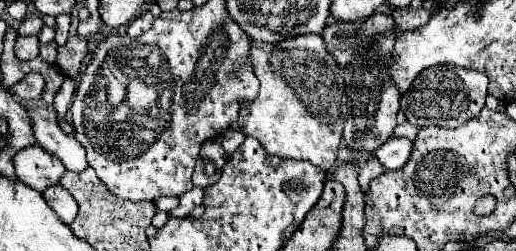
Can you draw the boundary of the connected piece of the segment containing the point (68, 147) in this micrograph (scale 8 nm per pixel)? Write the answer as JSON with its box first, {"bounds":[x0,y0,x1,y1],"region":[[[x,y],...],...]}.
{"bounds":[27,106,87,172],"region":[[[53,106],[29,108],[27,114],[31,118],[31,128],[33,128],[35,140],[41,148],[45,148],[53,156],[57,156],[65,164],[67,170],[83,172],[87,168],[83,146],[73,136],[65,134],[59,128]]]}

